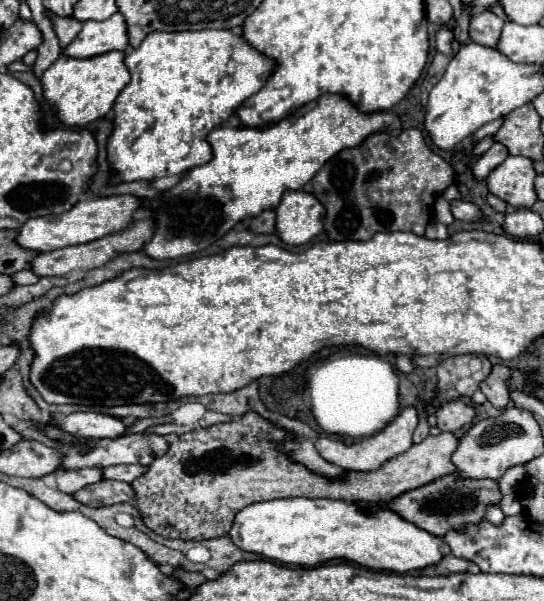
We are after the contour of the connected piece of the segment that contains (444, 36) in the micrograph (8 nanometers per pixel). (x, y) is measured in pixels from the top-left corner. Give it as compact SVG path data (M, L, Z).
M440 29L438 35L436 35L436 47L438 47L438 51L444 53L444 55L452 55L450 41L452 41L452 31L450 29Z

